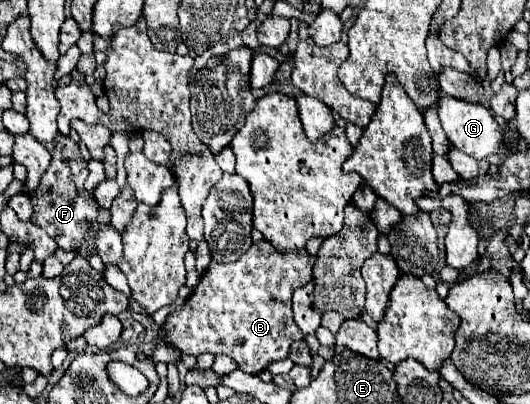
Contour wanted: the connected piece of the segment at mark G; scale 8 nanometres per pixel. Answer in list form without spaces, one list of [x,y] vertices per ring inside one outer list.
[[[441,96],[437,110],[439,110],[443,130],[445,130],[453,148],[457,148],[457,150],[461,150],[477,160],[483,160],[483,158],[497,152],[501,138],[503,138],[501,128],[497,126],[495,118],[491,116],[491,112],[483,104],[469,104],[469,102],[451,98],[451,96]]]

